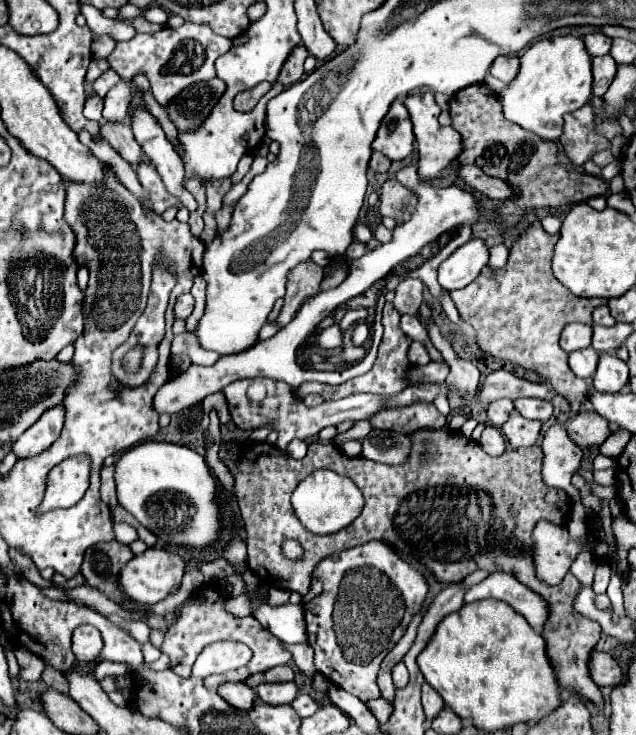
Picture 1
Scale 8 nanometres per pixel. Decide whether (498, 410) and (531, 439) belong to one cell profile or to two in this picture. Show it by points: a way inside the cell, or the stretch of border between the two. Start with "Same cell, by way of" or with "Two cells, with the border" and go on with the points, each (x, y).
Two cells, with the border (501, 430), (501, 427), (511, 418), (511, 415), (516, 410)

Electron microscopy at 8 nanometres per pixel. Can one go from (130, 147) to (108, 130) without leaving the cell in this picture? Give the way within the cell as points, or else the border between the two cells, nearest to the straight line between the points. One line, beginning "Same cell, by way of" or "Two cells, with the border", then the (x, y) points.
Same cell, by way of (119, 138)

